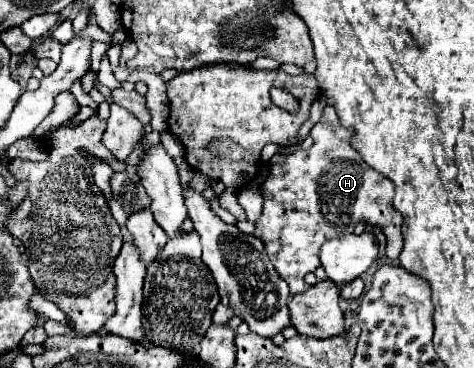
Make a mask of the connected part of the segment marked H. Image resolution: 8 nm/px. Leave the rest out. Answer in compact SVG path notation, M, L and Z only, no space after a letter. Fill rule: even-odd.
M327 106L311 130L313 146L309 150L275 154L271 158L269 176L261 186L263 212L255 222L253 236L265 244L277 274L289 284L291 296L309 288L303 278L321 266L321 246L331 238L351 234L359 222L381 228L387 238L385 254L389 260L397 260L401 252L403 218L391 204L393 184L363 162L361 154L349 144L351 134L353 130L339 124L335 108Z

